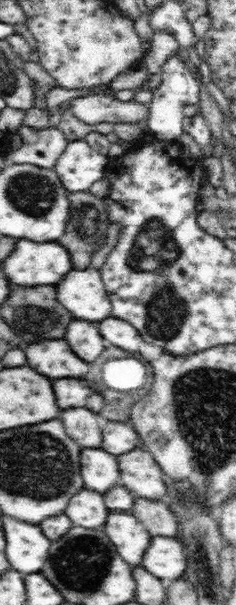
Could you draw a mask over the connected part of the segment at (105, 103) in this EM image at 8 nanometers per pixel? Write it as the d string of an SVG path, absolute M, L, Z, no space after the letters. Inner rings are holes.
M88 94L72 100L71 111L81 121L93 125L129 123L135 127L148 127L151 117L150 103L120 101L111 94Z

